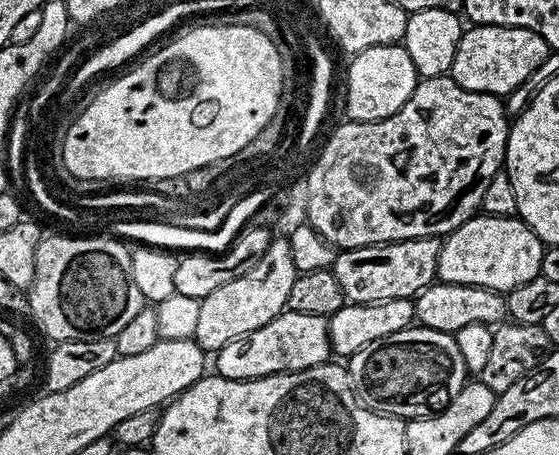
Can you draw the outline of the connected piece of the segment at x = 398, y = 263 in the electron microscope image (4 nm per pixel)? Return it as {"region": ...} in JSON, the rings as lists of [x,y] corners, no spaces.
{"region":[[[435,237],[399,240],[396,244],[373,244],[348,248],[334,257],[332,271],[340,290],[352,304],[379,304],[396,298],[417,297],[429,284],[435,283],[441,243]]]}

